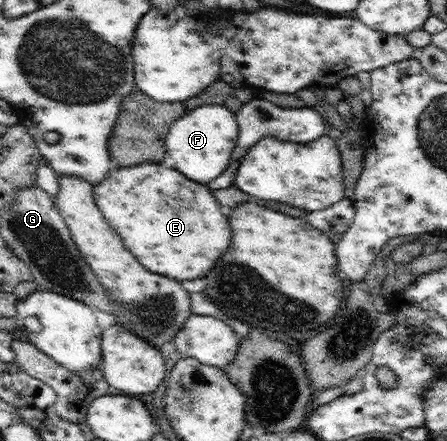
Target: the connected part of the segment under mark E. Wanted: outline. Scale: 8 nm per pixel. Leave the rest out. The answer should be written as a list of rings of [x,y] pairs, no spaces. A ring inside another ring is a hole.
[[[140,164],[120,168],[114,176],[109,173],[100,184],[94,186],[94,201],[106,220],[112,222],[114,230],[122,236],[128,250],[136,254],[136,258],[148,270],[174,280],[196,280],[206,276],[230,246],[230,222],[220,212],[220,204],[212,192],[204,184],[192,182],[178,170],[166,168],[164,164]]]

